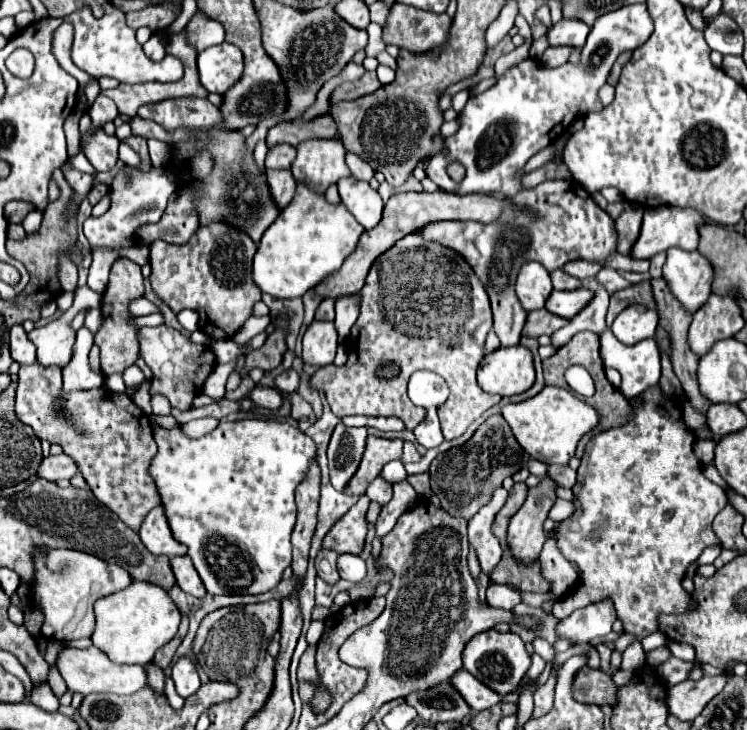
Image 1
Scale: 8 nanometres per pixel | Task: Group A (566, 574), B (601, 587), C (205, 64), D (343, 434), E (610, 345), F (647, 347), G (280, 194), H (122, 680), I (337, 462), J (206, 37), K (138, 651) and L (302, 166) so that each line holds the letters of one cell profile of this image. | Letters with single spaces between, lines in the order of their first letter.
A
B
C
D I
E F
G
H
J
K
L

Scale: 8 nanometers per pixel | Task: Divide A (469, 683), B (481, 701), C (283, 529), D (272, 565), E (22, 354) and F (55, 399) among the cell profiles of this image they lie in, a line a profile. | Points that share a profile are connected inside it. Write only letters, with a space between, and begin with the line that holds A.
A B
C D
E
F

